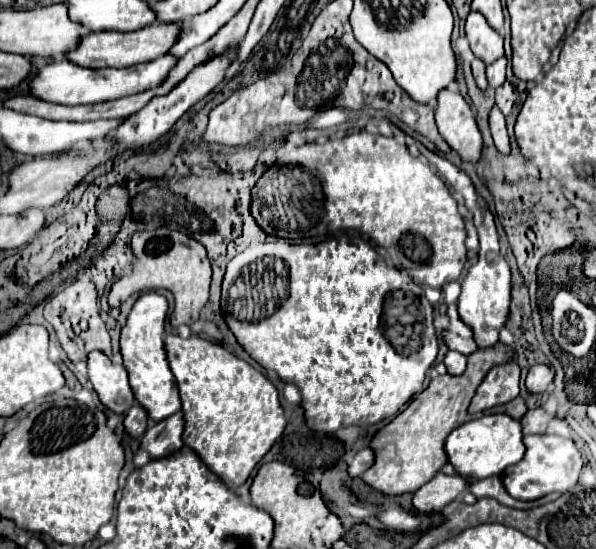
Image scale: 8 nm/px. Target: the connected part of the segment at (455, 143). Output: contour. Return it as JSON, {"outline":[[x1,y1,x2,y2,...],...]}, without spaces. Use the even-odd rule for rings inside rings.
{"outline":[[454,90,440,92,436,100,436,124,448,146,456,150,464,162,480,162,484,146,482,134,476,116,462,94]]}

